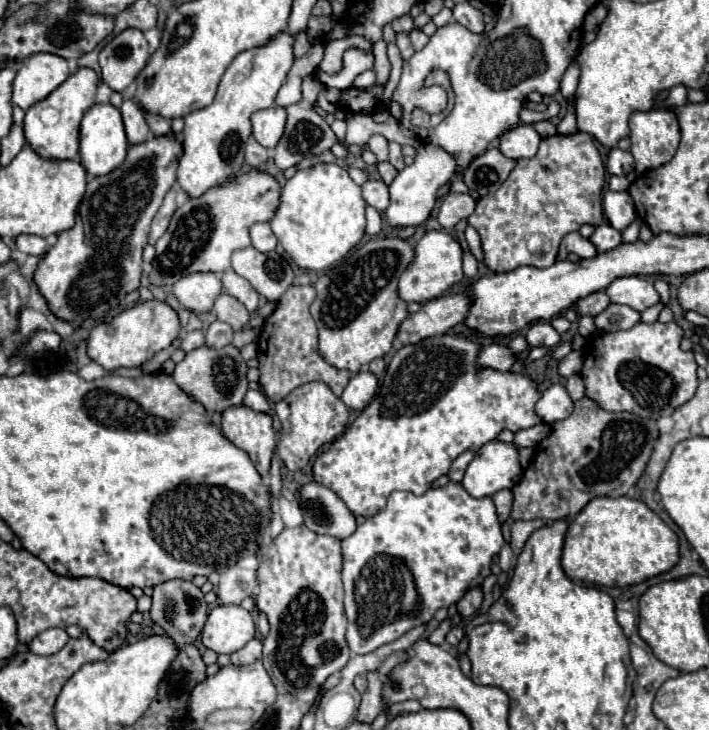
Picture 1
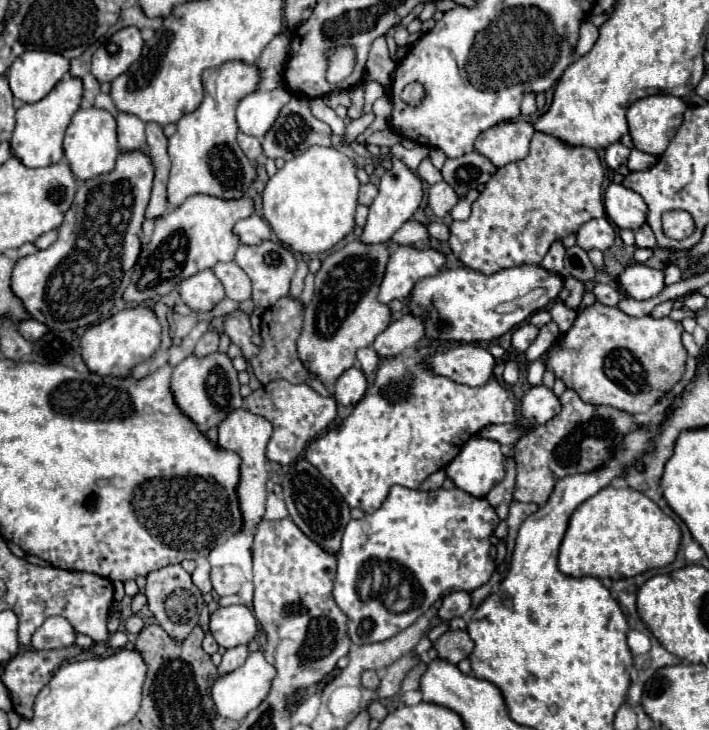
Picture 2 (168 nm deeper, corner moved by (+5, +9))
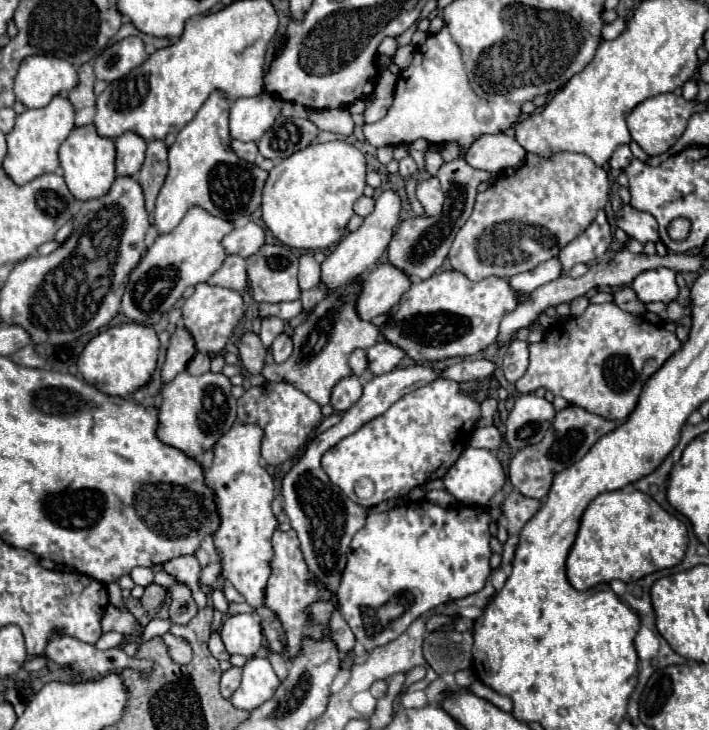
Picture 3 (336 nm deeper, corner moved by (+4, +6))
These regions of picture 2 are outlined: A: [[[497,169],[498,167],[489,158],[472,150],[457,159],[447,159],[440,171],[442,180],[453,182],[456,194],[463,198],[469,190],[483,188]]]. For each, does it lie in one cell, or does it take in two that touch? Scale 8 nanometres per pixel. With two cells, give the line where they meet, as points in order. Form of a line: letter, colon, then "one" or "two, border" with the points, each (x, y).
A: one

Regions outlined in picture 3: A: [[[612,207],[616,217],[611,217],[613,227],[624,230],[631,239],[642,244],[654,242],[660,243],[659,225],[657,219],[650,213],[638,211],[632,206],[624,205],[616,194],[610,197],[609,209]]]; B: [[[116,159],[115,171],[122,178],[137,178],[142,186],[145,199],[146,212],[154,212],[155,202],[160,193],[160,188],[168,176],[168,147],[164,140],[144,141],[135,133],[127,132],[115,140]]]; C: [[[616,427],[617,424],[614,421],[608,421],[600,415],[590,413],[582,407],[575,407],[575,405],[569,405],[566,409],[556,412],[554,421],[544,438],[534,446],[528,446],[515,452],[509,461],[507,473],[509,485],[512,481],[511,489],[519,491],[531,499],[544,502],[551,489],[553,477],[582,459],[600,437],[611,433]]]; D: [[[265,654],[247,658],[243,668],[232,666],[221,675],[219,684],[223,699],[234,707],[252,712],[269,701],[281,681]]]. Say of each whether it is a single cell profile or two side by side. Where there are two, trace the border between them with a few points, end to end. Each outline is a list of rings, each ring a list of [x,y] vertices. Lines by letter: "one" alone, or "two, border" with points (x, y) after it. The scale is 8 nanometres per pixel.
A: one
B: two, border (147, 142), (144, 160), (137, 171), (136, 177)
C: one
D: two, border (242, 668), (239, 685), (228, 699)

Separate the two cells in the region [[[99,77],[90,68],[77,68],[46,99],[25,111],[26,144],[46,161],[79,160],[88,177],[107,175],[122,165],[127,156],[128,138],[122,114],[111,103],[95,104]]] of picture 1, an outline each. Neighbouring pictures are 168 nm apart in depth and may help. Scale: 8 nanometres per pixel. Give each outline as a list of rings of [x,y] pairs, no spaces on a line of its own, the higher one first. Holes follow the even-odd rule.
[[[77,68],[46,99],[25,111],[23,120],[26,144],[46,161],[77,160],[82,116],[95,104],[99,77],[90,68]]]
[[[111,103],[94,104],[82,116],[79,130],[78,160],[88,177],[107,175],[122,165],[127,156],[128,138],[122,114]]]

